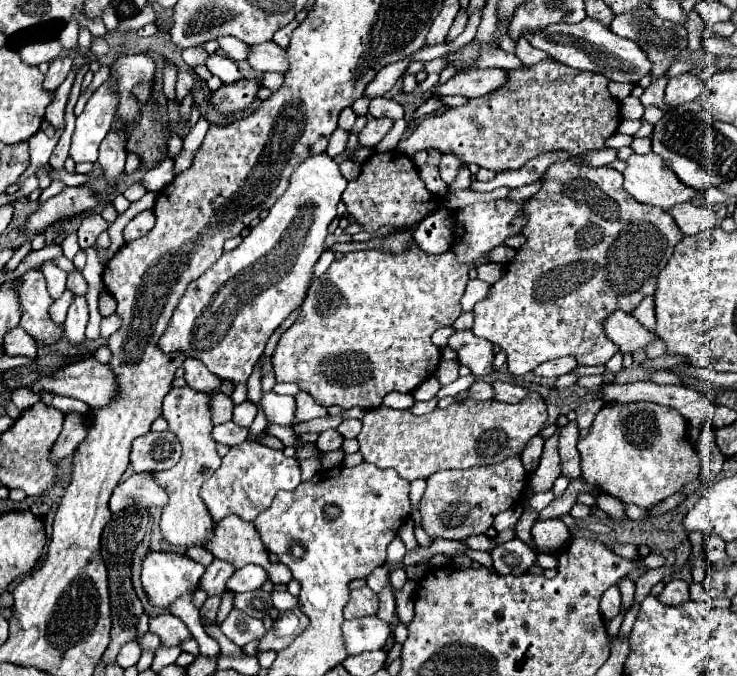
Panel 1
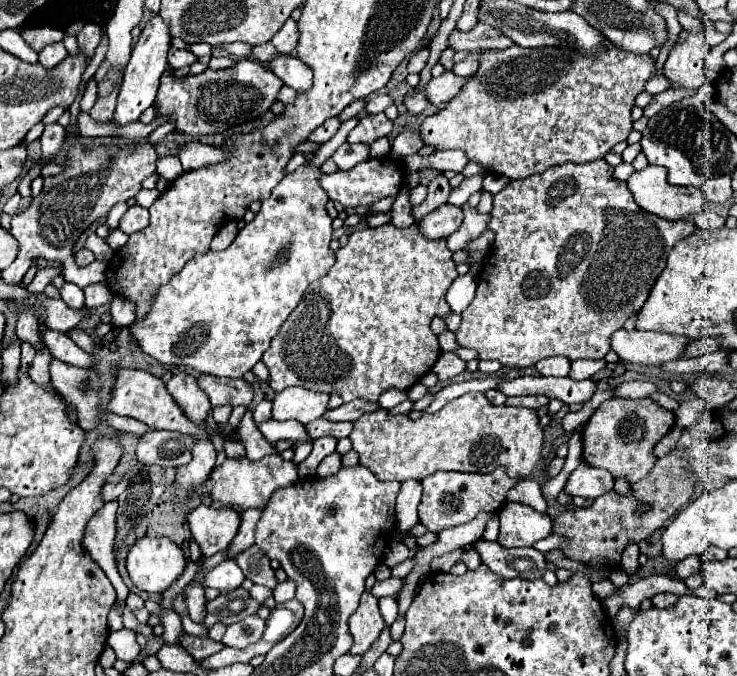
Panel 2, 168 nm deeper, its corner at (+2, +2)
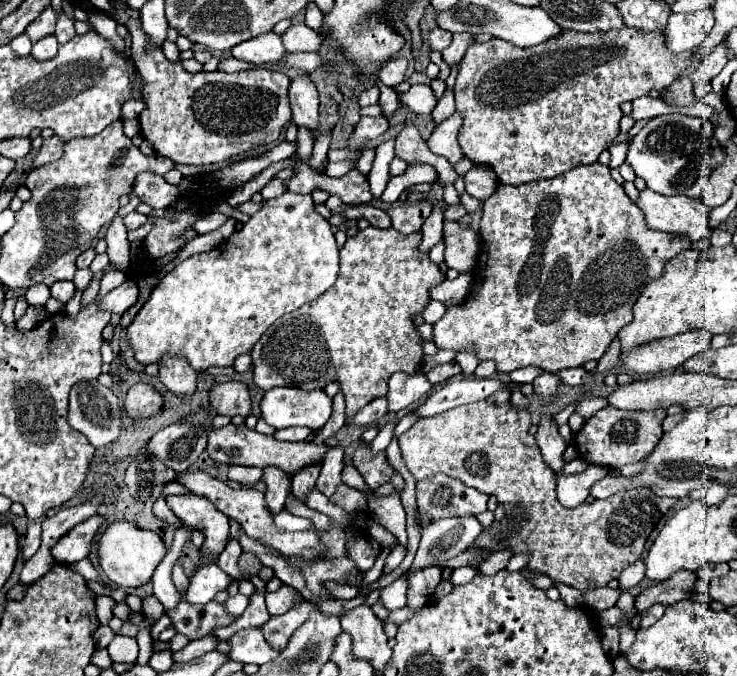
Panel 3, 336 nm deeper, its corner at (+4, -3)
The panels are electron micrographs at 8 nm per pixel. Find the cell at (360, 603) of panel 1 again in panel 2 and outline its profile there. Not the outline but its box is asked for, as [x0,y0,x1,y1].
[350,593,384,653]

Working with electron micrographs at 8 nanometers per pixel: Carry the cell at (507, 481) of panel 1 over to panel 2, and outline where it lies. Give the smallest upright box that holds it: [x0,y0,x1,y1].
[418,467,518,531]

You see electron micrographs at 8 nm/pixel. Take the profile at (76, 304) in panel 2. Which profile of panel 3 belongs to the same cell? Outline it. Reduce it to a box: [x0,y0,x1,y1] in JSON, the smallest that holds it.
[50,280,76,304]

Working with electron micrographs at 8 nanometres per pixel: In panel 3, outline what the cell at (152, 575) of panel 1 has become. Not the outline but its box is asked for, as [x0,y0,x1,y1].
[98,520,166,588]

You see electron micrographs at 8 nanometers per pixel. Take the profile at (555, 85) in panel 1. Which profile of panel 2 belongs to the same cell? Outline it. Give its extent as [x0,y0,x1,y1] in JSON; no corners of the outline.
[420,45,654,179]

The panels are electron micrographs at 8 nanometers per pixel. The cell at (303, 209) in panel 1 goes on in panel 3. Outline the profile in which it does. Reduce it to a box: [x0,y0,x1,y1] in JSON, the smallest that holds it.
[128,192,338,372]

